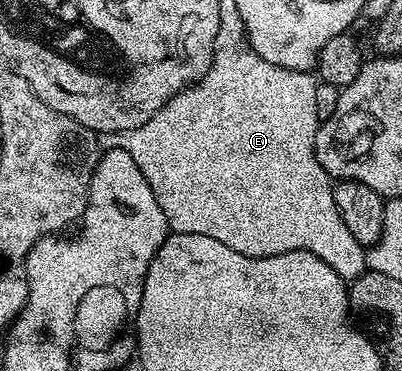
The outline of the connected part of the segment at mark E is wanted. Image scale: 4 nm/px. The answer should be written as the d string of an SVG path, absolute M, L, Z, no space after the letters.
M217 30L214 40L214 56L208 61L210 70L198 82L195 80L187 84L186 88L180 90L176 96L168 99L168 103L160 107L160 111L156 111L156 115L152 115L148 123L132 131L101 134L101 148L103 150L123 149L128 151L128 155L132 155L136 167L144 171L144 179L148 179L148 187L152 187L152 195L156 195L156 203L160 203L160 211L164 211L166 227L170 233L208 235L208 239L216 239L216 243L224 243L224 247L232 247L232 251L240 251L240 255L249 257L271 257L272 255L284 255L288 251L308 251L324 259L324 263L328 263L328 267L332 267L332 271L336 271L336 275L340 275L342 281L347 283L355 281L360 274L367 272L367 246L361 245L356 235L348 231L344 219L340 219L340 211L336 211L332 178L324 171L324 167L320 167L320 159L316 159L316 135L320 124L316 115L315 100L316 89L319 85L317 76L310 71L305 77L302 77L305 71L290 70L286 73L288 67L274 69L276 63L268 63L268 59L258 61L260 55L250 57L254 50L242 52L242 49L238 49L238 45L230 45L230 41L234 41L234 37L222 37L222 33Z

